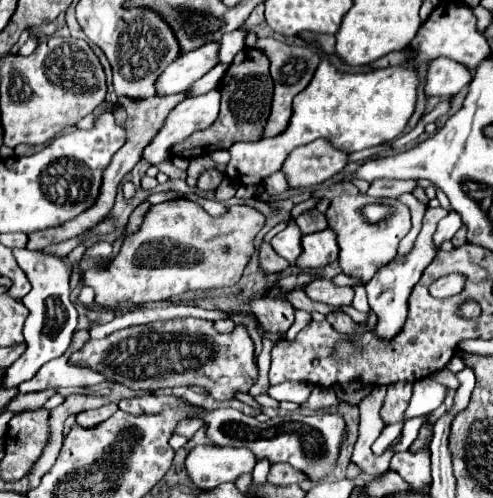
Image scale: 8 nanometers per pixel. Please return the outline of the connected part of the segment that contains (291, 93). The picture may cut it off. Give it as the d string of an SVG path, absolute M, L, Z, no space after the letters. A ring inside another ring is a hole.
M257 38L255 48L259 48L271 62L271 78L275 80L275 96L273 96L273 108L271 108L271 116L269 116L269 124L265 126L265 136L279 136L281 132L285 132L285 128L289 126L293 108L291 102L293 98L305 90L305 86L311 82L317 66L319 66L319 56L299 44L285 44L279 42L275 38Z

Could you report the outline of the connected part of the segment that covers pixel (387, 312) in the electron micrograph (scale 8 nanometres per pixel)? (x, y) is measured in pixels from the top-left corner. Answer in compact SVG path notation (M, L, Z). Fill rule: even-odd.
M427 208L425 212L425 218L423 218L423 228L419 232L419 238L415 242L415 248L409 256L405 256L405 264L393 264L389 262L387 266L383 266L369 282L367 282L367 298L369 298L369 306L373 312L377 312L377 330L373 332L379 340L391 340L395 338L403 324L405 324L405 318L407 318L407 300L409 300L409 294L413 290L413 286L417 284L417 280L421 278L423 270L431 264L431 260L435 258L435 252L431 250L431 236L437 228L437 222L441 218L445 218L449 212L445 208Z

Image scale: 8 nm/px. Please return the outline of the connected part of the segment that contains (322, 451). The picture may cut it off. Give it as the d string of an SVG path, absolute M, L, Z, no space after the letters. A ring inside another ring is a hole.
M203 410L197 414L199 420L207 426L207 436L221 446L245 446L255 452L257 460L269 458L271 464L289 462L293 468L305 472L313 482L325 478L333 472L339 456L341 432L345 428L345 420L341 414L325 414L325 416L301 416L299 412L289 412L285 416L271 418L269 422L259 422L253 416L247 416L239 410Z

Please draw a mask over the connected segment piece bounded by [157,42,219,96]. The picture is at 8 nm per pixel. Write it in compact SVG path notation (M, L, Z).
M209 42L193 52L181 54L157 80L157 94L177 94L189 90L193 82L219 64L219 42Z

